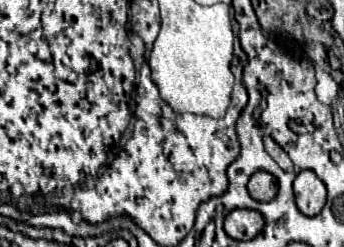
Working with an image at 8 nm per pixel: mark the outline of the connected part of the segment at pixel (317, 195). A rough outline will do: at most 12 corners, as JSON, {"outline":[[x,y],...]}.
{"outline":[[313,171],[295,177],[297,209],[315,217],[323,209],[327,189]]}

